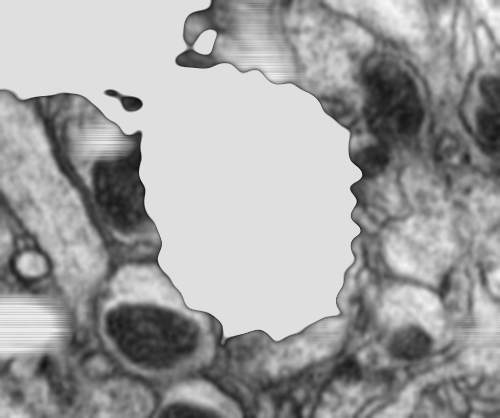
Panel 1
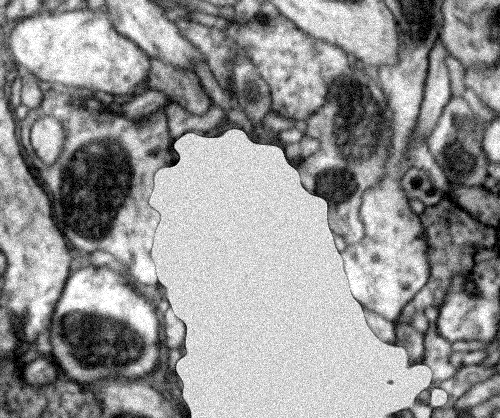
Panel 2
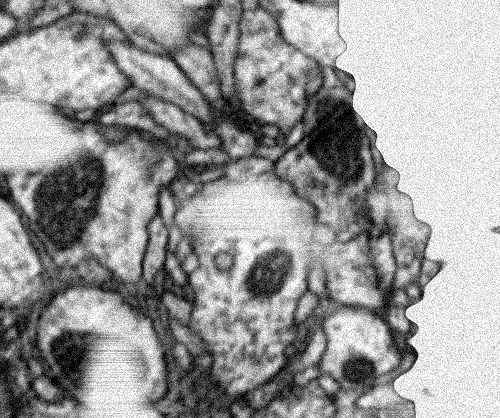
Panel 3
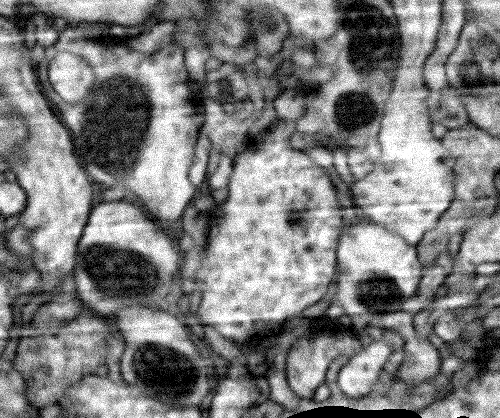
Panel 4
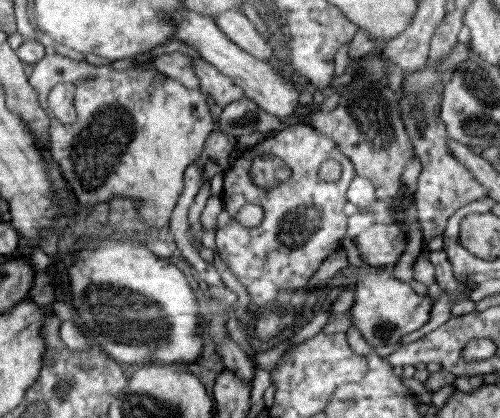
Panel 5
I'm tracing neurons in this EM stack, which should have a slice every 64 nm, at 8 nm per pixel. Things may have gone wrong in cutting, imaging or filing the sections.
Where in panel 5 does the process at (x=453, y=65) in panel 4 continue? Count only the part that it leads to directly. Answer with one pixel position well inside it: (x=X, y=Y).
(x=471, y=107)

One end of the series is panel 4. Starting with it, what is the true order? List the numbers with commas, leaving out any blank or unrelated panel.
4, 2, 1, 3, 5

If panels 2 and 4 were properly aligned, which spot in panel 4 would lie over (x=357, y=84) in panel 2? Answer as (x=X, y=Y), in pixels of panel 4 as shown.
(x=373, y=9)

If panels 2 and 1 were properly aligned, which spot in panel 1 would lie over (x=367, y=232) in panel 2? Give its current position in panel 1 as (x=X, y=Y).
(x=406, y=204)

